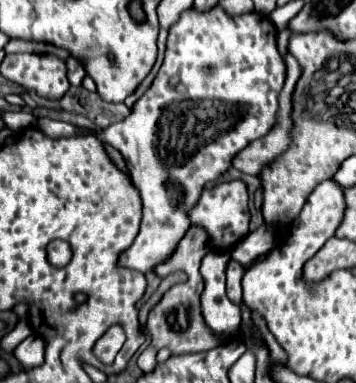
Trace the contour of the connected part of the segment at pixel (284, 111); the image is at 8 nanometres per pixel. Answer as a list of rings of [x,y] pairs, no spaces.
[[[288,53],[286,55],[286,83],[280,93],[280,109],[278,109],[278,121],[272,127],[272,131],[252,141],[248,147],[244,147],[232,161],[232,166],[242,173],[258,176],[263,167],[272,163],[272,159],[278,159],[288,151],[288,135],[292,133],[292,89],[296,89],[296,81],[300,79],[300,63]]]

